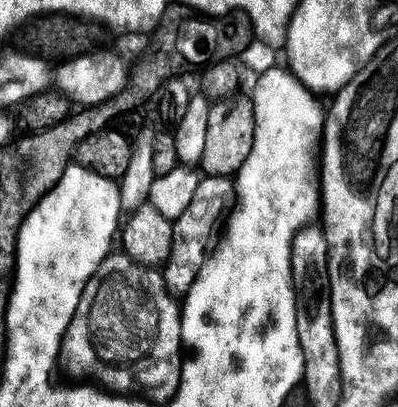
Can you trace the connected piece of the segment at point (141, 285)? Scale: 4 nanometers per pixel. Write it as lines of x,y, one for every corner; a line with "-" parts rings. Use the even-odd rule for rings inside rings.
115,252
87,281
75,313
79,320
72,322
67,334
91,334
91,350
133,348
131,356
135,356
135,348
145,352
151,346
161,346
161,350
149,358
155,358
155,362
175,362
184,349
183,316
181,308
173,308
176,301
176,295
167,287
166,277
158,269
140,266
131,261
127,253
-
141,342
147,346
141,348

